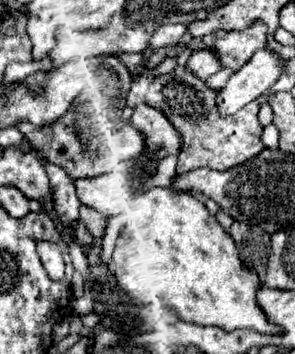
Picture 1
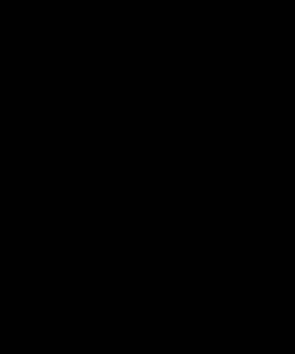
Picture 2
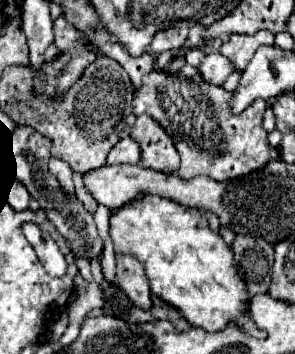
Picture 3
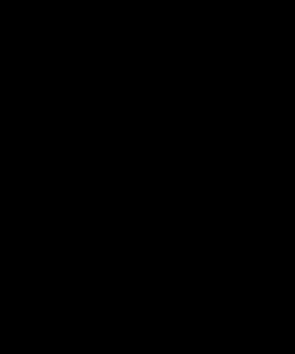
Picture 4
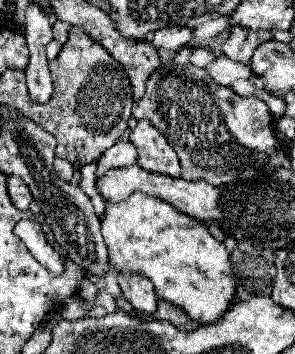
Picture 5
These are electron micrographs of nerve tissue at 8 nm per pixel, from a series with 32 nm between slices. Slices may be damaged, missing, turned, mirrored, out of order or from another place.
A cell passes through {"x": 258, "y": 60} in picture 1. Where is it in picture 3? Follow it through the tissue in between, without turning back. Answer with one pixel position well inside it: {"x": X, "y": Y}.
{"x": 272, "y": 70}

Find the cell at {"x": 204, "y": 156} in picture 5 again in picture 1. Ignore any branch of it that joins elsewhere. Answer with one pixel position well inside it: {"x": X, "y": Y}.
{"x": 210, "y": 143}

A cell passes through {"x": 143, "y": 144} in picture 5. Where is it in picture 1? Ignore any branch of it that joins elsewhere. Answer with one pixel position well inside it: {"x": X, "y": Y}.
{"x": 154, "y": 124}

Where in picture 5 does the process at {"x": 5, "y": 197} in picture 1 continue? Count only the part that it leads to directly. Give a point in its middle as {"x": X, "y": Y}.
{"x": 20, "y": 194}

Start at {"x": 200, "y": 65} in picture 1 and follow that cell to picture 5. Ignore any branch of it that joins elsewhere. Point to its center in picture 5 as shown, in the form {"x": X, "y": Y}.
{"x": 225, "y": 71}

